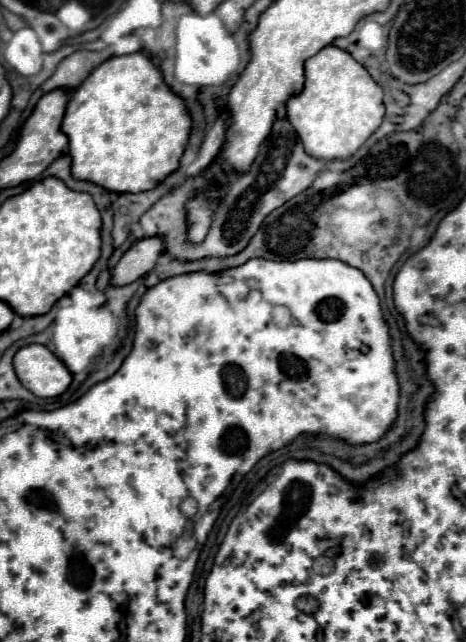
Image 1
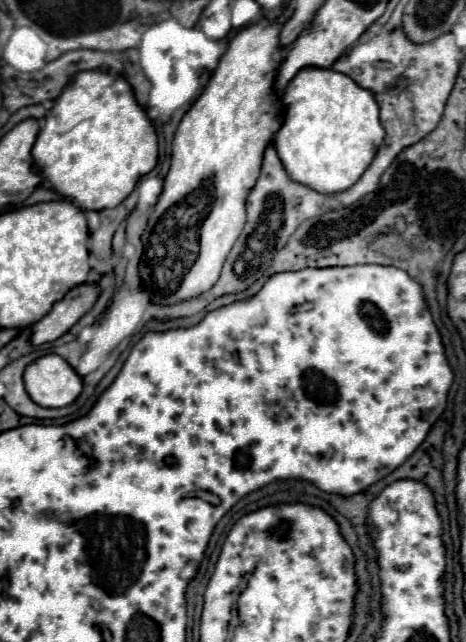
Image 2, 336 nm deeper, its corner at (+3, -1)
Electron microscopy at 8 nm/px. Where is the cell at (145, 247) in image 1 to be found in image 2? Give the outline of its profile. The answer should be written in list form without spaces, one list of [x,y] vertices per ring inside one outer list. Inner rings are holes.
[[[82,284],[72,288],[60,302],[52,306],[52,310],[42,320],[32,324],[30,344],[38,346],[66,334],[94,306],[96,298],[98,298],[96,284]]]

